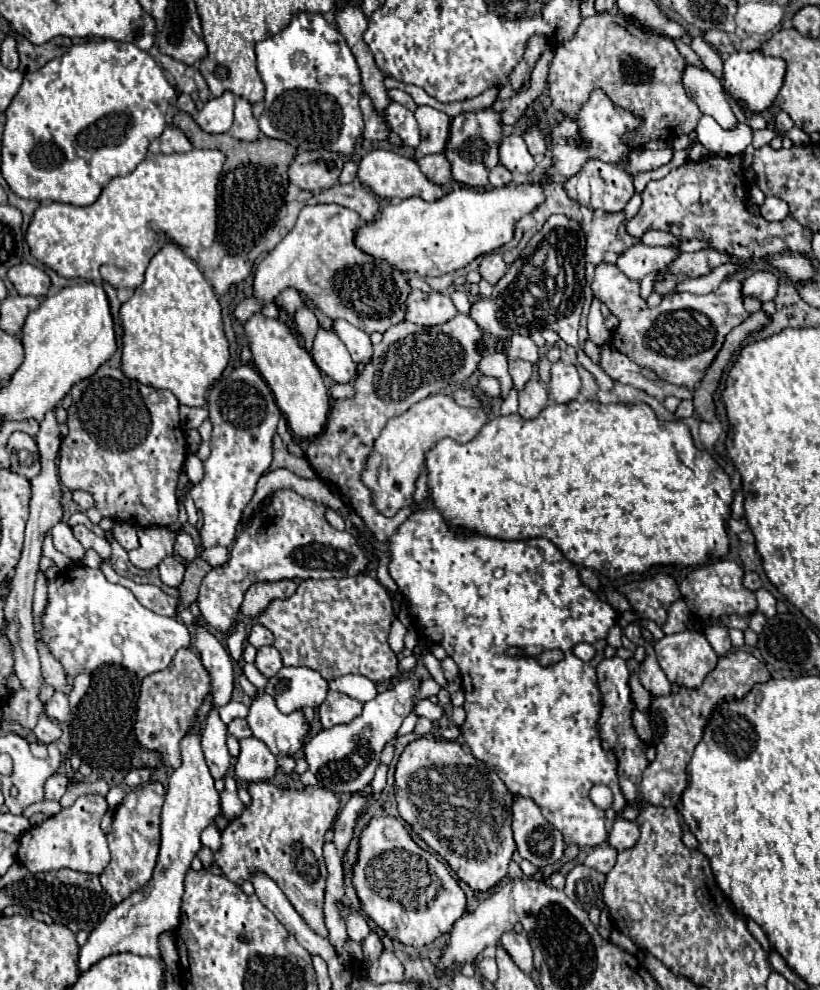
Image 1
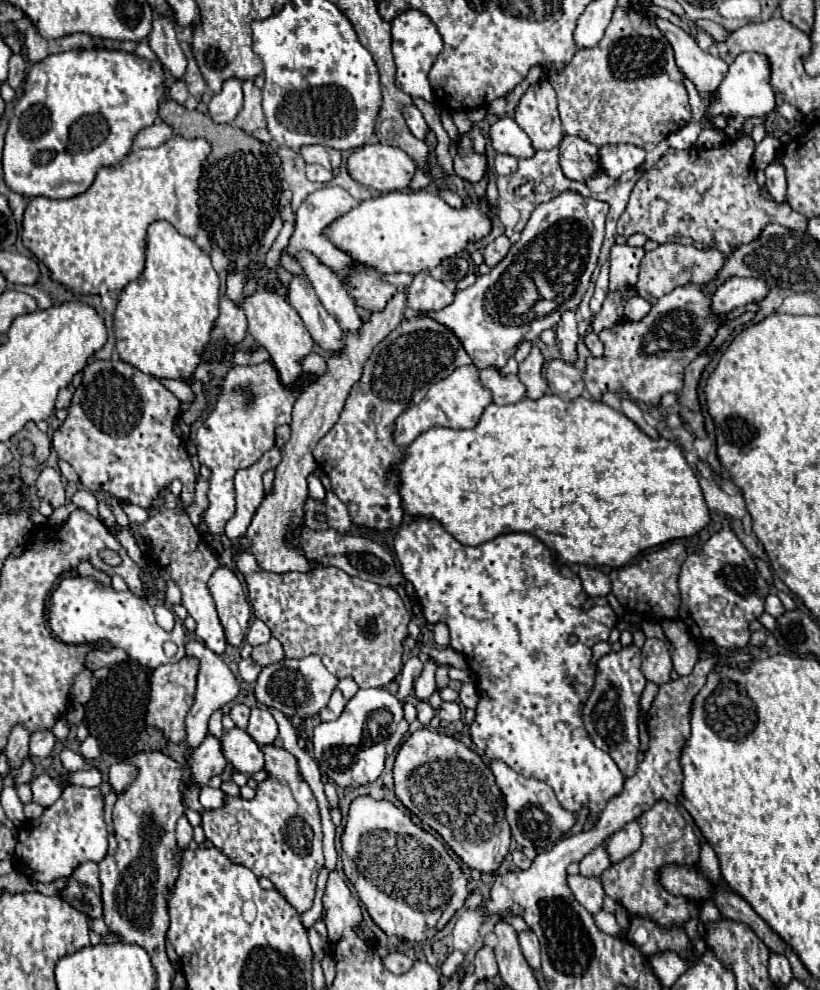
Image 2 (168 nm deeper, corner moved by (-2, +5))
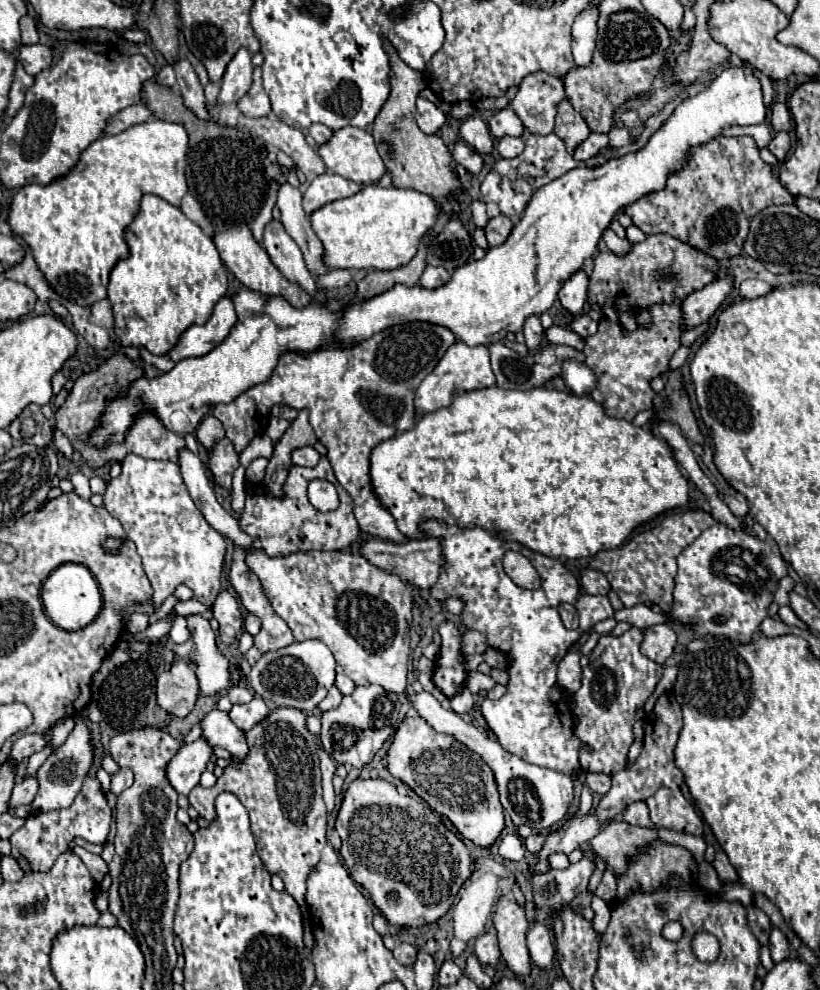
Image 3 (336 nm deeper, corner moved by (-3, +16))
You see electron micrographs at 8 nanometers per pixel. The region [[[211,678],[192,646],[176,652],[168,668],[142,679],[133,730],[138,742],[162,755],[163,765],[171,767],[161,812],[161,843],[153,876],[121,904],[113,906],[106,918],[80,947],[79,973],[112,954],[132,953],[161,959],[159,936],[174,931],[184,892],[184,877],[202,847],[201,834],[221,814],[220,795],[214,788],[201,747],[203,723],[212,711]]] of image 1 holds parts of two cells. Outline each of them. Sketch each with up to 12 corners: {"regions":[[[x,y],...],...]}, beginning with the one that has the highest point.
{"regions":[[[192,646],[142,679],[138,742],[181,764],[180,740],[211,695]],[[211,695],[180,740],[153,876],[80,947],[161,959],[201,834],[221,814],[201,747]]]}

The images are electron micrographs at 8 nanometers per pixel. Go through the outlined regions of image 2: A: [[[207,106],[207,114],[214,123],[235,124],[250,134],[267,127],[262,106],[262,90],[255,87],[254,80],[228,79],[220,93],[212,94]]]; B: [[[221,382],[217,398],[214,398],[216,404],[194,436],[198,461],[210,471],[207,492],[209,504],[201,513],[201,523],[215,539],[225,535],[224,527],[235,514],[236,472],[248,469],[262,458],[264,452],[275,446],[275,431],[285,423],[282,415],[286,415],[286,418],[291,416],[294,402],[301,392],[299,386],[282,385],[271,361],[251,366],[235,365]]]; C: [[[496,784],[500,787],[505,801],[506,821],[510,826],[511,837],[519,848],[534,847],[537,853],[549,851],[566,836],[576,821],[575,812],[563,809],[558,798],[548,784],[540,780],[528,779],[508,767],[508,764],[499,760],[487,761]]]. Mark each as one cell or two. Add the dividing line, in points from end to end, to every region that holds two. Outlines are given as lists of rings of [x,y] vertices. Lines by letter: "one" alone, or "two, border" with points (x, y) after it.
A: two, border (243, 81), (242, 106), (233, 119), (233, 123)
B: one
C: one

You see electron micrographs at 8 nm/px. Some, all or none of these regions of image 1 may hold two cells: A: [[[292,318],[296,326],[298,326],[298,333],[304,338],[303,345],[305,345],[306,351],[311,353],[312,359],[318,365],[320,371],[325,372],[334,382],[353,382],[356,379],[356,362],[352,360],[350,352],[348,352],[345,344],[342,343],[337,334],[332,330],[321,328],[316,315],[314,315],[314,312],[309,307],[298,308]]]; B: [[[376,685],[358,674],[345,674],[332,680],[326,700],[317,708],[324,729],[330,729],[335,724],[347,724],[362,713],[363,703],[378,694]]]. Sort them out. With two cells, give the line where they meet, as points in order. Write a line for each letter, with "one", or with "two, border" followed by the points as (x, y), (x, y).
A: two, border (319, 325), (314, 332), (310, 344), (311, 352)
B: two, border (329, 689), (345, 693), (363, 702)

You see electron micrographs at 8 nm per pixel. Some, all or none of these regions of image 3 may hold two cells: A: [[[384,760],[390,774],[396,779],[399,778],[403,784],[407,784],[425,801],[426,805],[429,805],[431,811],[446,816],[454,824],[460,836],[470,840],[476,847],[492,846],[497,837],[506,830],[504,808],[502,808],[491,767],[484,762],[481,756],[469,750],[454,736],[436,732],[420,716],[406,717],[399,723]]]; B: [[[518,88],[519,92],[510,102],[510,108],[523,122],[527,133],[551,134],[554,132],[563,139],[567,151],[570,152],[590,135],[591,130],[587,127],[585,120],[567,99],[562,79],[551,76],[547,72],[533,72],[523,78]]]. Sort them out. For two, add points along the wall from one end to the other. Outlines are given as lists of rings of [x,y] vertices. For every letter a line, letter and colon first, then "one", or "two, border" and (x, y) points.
A: one
B: two, border (566, 97), (556, 106), (554, 131)

